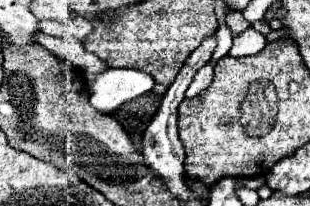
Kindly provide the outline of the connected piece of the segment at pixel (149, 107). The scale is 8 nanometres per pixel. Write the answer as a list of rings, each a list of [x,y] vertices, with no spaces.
[[[148,92],[132,102],[126,102],[118,112],[114,112],[114,118],[120,120],[132,140],[140,140],[144,126],[148,126],[148,122],[156,116],[156,110],[160,108],[160,98],[160,94]]]

